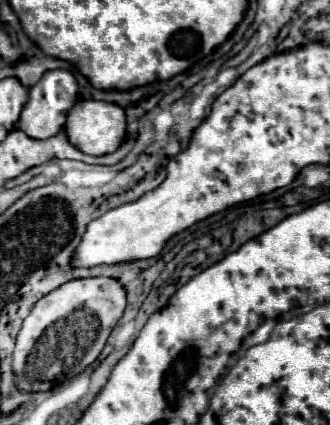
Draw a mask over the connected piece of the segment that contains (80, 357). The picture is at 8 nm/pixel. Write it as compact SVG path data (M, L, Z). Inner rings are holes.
M79 278L43 296L25 318L13 352L17 388L43 392L81 374L101 354L109 334L127 308L127 290L117 278Z

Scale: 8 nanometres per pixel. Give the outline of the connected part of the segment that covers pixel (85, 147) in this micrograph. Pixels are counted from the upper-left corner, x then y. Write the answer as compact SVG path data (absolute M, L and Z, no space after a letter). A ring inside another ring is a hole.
M79 100L75 108L71 108L71 112L67 114L65 132L69 136L69 142L81 152L91 156L103 156L115 152L121 146L125 138L125 112L117 104L99 100Z

